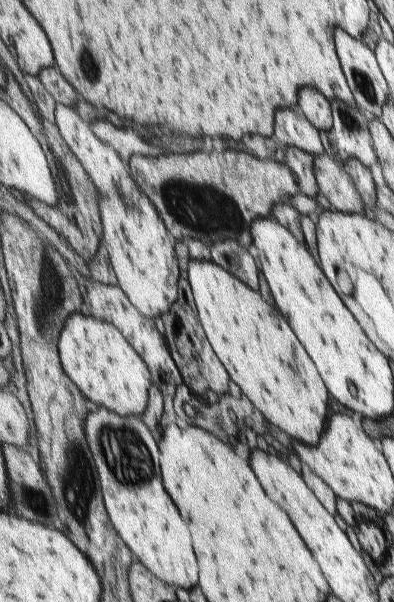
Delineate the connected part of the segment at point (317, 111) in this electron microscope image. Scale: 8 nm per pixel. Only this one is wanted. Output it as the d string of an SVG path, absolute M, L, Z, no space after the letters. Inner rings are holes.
M303 87L297 95L298 109L319 132L332 128L330 101L312 87Z

